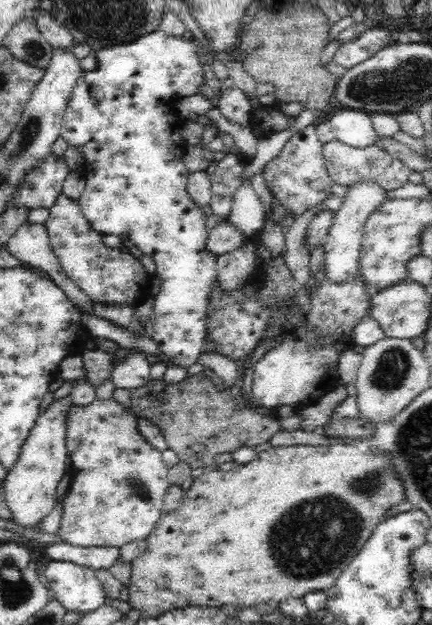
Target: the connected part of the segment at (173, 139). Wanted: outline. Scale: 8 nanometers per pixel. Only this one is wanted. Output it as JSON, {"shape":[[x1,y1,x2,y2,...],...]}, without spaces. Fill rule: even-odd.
{"shape":[[158,29,149,32,146,36,141,36,138,40,131,43,109,46,107,48,99,48,95,51,96,66,91,71,82,71,81,76,77,79,75,88,71,93,64,117,60,135,67,141,69,146,78,148,85,157,87,162,87,172,90,175,86,180,86,187,81,198,77,201,81,212,85,215,85,219,91,228,102,234,112,234,118,237,126,234,127,238,143,252,143,255,151,257,155,261,156,269,153,276,161,280,160,290,154,296,155,306,150,319,144,324,143,330,158,344,163,354,168,358,169,364,186,368,198,362,201,349,206,342,208,317,208,308,210,306,210,296,215,284,218,280,217,259,218,256,211,252,207,247,207,239,209,231,207,229,207,214,203,211,203,206,199,206,190,196,187,190,188,179,190,176,189,169,183,162,182,156,186,147,186,143,179,136,184,120,175,114,174,103,182,99,184,96,197,94,197,88,203,84,203,67,197,59,194,47,189,41,183,40,182,37,173,37,167,35,163,30]]}

